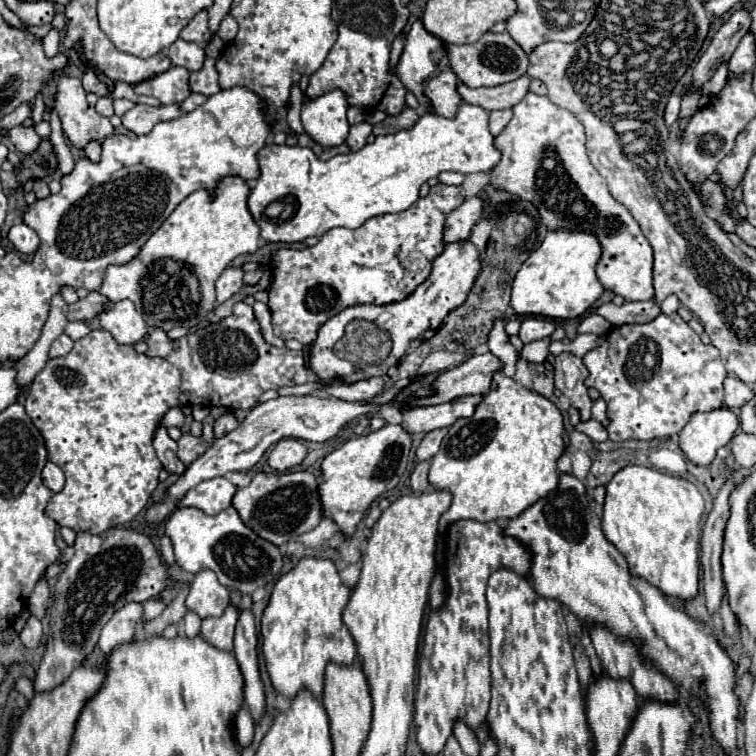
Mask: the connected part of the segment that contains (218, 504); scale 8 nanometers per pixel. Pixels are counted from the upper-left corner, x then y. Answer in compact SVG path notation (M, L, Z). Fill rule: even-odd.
M225 478L205 480L187 492L179 500L179 506L193 506L193 508L199 508L205 514L213 516L231 506L231 498L233 498L235 490L237 488L231 482L227 482Z

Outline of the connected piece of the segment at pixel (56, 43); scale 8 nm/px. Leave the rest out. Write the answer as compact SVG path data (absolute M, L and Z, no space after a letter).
M51 28L49 34L45 34L45 38L43 38L45 54L47 54L47 56L55 56L55 54L59 52L59 46L61 46L61 34L59 34L59 30Z

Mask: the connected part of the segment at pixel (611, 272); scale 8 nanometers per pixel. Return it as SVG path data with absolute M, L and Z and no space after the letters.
M529 92L513 106L513 118L493 146L501 152L501 162L489 174L495 190L529 200L537 206L541 222L549 230L593 232L601 244L597 278L603 288L623 296L625 302L653 300L651 244L629 210L609 194L605 178L589 162L583 124L569 110L555 106L547 96Z

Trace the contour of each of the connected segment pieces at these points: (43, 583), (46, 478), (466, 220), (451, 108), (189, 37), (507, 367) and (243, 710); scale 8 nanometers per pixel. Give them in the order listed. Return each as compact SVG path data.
M43 578L43 580L39 580L39 584L35 586L33 594L29 596L29 600L27 600L27 610L41 620L41 618L47 614L49 600L51 600L51 590L49 590L47 580Z
M47 462L45 464L41 478L43 478L43 484L51 492L61 492L63 486L65 486L65 474L63 474L63 470L57 464L53 464L53 462Z
M477 196L465 200L459 208L455 208L445 220L445 230L443 230L445 244L467 240L471 234L471 228L481 218L481 212L483 212L483 202Z
M445 70L433 76L425 86L425 94L433 102L433 112L445 118L453 118L459 104L463 102L457 92L457 74L453 70Z
M201 10L193 16L193 20L181 30L181 38L187 42L195 42L199 46L205 46L209 42L209 16L207 10Z
M499 318L493 320L493 328L487 336L487 344L489 344L489 350L501 360L501 372L505 376L513 376L515 374L515 362L517 362L517 350L509 342L509 336L507 336L503 322Z
M241 706L237 716L235 716L235 738L239 742L239 746L249 746L251 740L253 740L253 726L255 726L255 720L251 718L249 714L249 708L247 706Z

